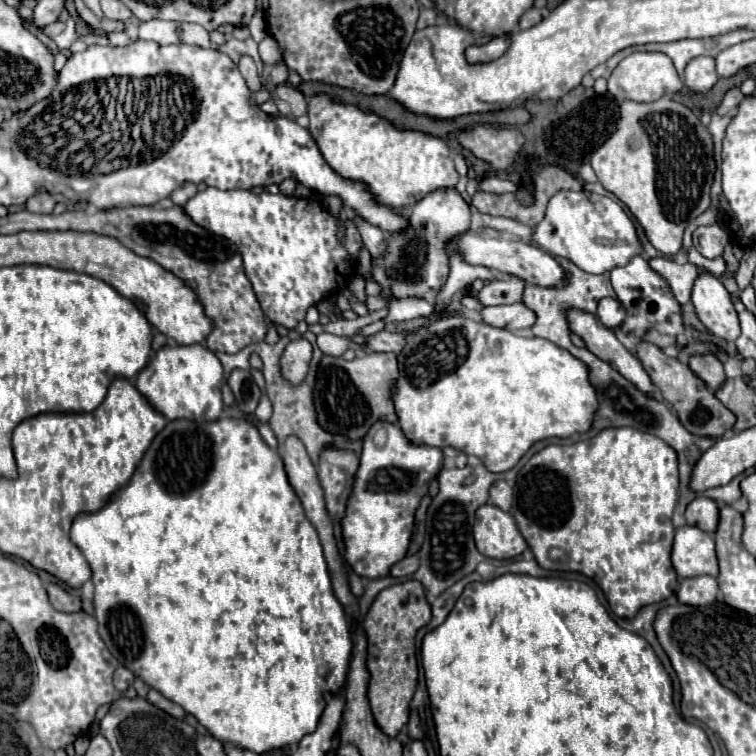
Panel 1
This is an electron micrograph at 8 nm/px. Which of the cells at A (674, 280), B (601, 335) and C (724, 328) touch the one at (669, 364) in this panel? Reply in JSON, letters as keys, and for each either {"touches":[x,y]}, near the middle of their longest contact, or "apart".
{"A":"apart","B":{"touches":[644,369]},"C":"apart"}

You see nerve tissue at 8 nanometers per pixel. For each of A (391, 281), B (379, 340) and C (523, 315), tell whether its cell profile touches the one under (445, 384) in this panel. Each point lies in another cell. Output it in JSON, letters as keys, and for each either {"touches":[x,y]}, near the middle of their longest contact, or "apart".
{"A":"apart","B":{"touches":[404,344]},"C":{"touches":[497,327]}}

